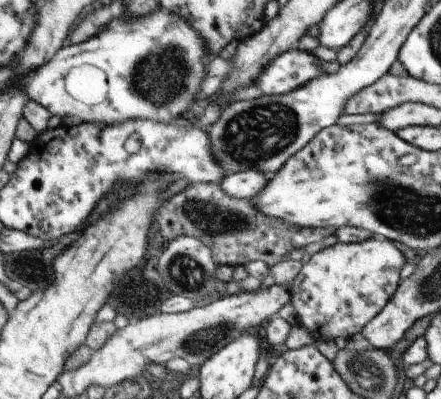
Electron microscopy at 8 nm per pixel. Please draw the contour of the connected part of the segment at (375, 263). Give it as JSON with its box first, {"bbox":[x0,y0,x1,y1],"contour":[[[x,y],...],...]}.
{"bbox":[292,237,405,341],"contour":[[[373,237],[361,243],[343,244],[337,242],[324,247],[306,258],[305,264],[296,275],[292,285],[292,307],[296,313],[297,323],[305,326],[317,341],[334,340],[335,337],[348,339],[361,332],[370,320],[378,315],[383,306],[399,285],[399,271],[405,262],[398,244],[392,240]]]}

